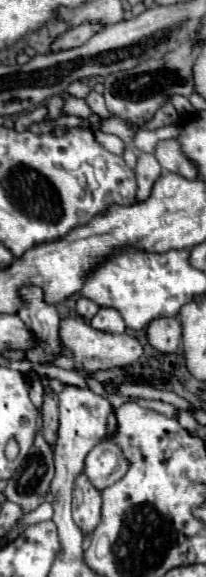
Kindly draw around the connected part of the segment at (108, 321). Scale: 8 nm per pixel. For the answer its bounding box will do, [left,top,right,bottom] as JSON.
[90,309,126,333]

